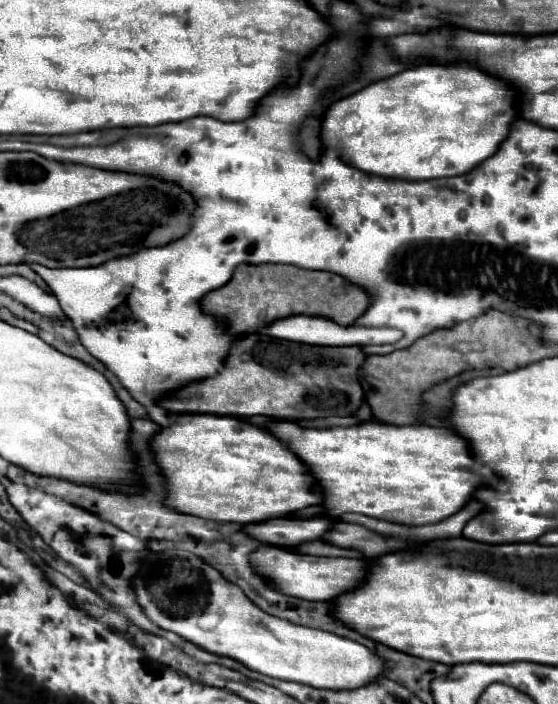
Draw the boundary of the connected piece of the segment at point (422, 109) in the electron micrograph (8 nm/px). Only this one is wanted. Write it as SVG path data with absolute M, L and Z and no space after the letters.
M464 63L446 65L446 67L442 67L442 65L418 65L418 67L412 67L412 69L404 69L404 71L392 75L388 79L374 81L368 87L334 101L328 107L328 111L324 113L324 121L322 121L322 127L320 127L320 143L322 143L322 149L326 153L328 151L336 153L344 163L352 165L354 169L358 169L366 175L378 175L382 179L404 179L404 181L428 181L428 179L438 179L438 177L456 177L456 175L468 173L482 159L488 159L498 149L500 141L504 141L504 137L508 135L508 125L518 117L516 109L514 109L514 95L516 93L512 91L512 87L504 85L500 79L484 75L484 71L478 71L478 69L464 65Z

